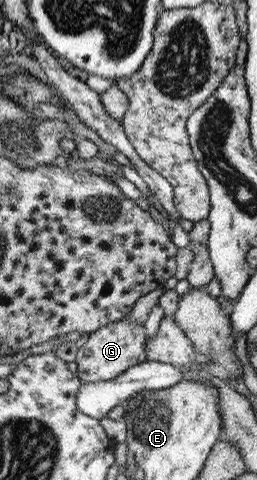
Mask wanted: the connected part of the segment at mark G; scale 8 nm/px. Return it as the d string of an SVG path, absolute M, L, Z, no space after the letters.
M126 316L107 323L100 329L88 334L87 341L77 348L74 358L77 379L84 382L84 384L104 382L116 378L129 367L142 363L146 360L144 351L145 338L142 324L130 324L126 320Z

